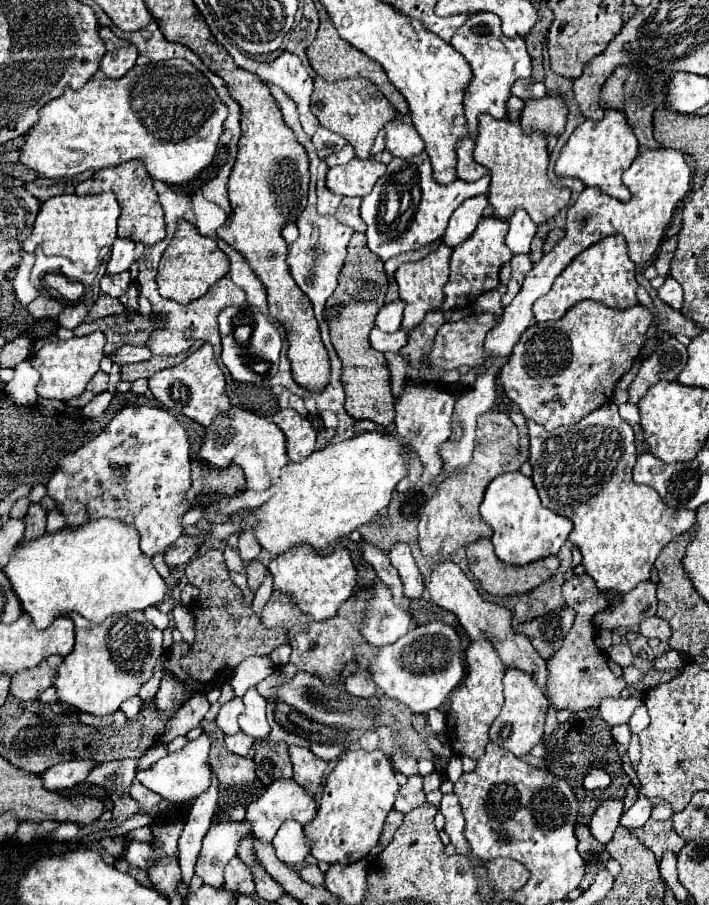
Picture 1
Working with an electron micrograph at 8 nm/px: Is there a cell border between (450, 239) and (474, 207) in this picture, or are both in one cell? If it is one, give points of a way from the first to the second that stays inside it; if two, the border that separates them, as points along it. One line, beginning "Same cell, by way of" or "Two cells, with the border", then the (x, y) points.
Same cell, by way of (463, 222)

